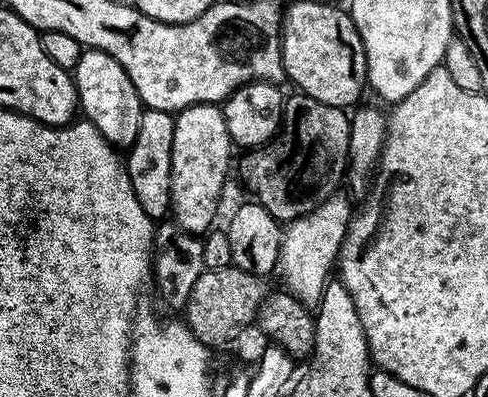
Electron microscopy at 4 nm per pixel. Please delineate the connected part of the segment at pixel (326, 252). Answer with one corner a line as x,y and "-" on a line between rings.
342,192
334,193
285,227
282,236
282,256
280,259
280,274
286,277
285,289
293,298
298,298
307,308
314,308
321,303
322,293
335,269
338,260
338,250
350,227
352,209
350,202

